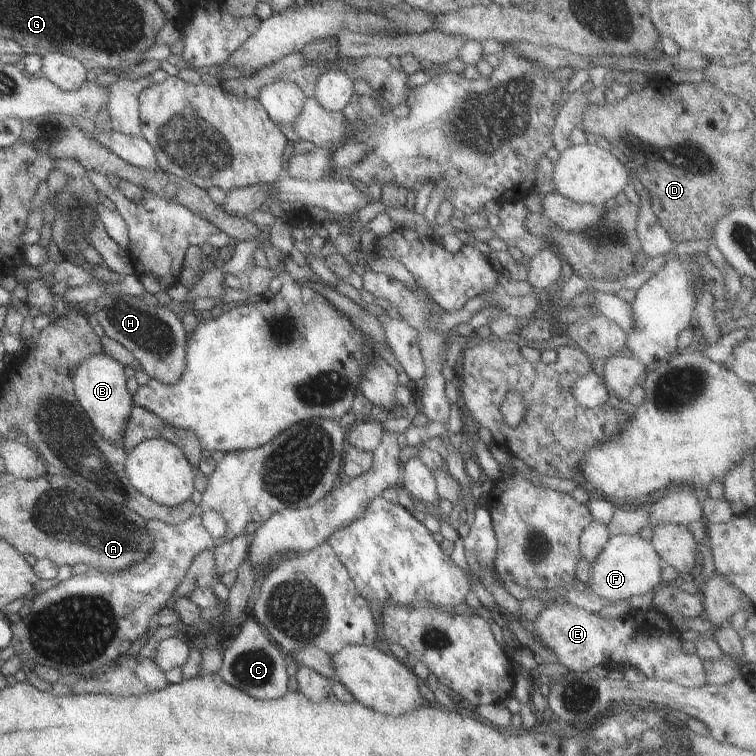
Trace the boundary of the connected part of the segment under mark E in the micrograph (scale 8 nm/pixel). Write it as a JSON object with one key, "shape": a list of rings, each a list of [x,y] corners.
{"shape":[[[559,599],[548,604],[533,622],[534,636],[556,656],[557,664],[571,672],[587,673],[596,666],[612,671],[615,666],[626,666],[639,670],[648,679],[676,682],[686,687],[702,687],[706,683],[703,661],[697,654],[682,651],[679,630],[665,613],[653,607],[622,616],[602,616],[598,611],[591,612]]]}

